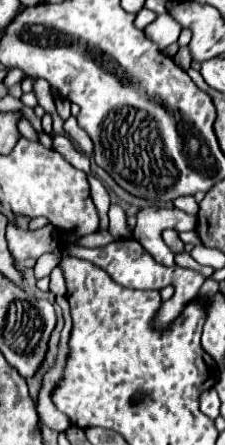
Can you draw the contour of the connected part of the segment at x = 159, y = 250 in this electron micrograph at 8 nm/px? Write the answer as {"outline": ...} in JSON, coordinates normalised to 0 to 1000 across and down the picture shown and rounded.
{"outline":[[[644,465],[609,479],[591,533],[636,551],[671,578],[716,596],[778,596],[760,560],[716,537],[716,519],[769,510],[791,524],[867,515],[867,485],[831,483],[778,465]]]}

